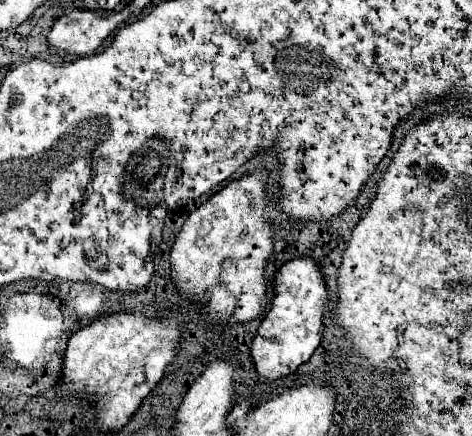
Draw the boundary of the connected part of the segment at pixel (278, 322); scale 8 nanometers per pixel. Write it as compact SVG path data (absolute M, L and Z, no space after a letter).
M298 256L278 270L276 296L272 300L272 308L266 312L250 346L260 380L276 380L284 374L294 372L300 364L308 362L308 358L322 342L328 304L328 286L320 264L316 264L314 258Z

